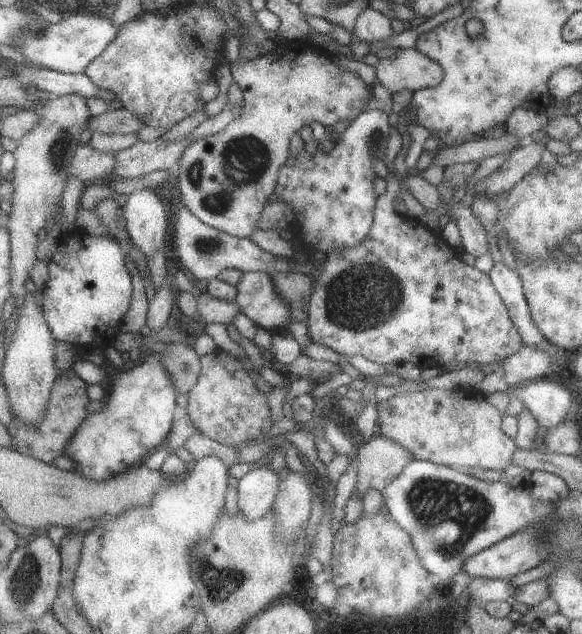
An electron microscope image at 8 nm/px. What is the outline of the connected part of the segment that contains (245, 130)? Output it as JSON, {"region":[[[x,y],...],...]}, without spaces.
{"region":[[[307,39],[284,40],[279,47],[244,62],[233,56],[228,60],[232,81],[244,93],[242,112],[221,131],[189,143],[173,170],[177,179],[180,179],[181,203],[199,221],[235,237],[249,238],[257,228],[261,210],[269,195],[274,193],[279,168],[288,159],[289,141],[295,132],[313,121],[324,127],[339,121],[351,123],[359,114],[373,108],[376,102],[373,86],[365,84],[353,69],[341,69],[337,59],[325,48],[315,47]]]}

